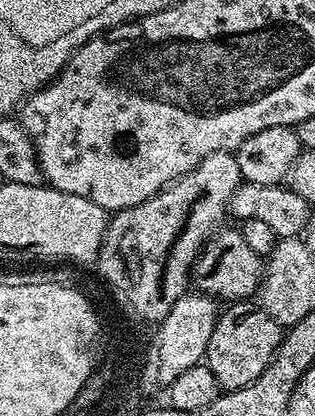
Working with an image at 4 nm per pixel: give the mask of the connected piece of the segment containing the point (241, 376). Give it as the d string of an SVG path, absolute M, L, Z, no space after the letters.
M231 306L231 308L220 315L219 320L215 323L213 334L209 338L209 346L205 357L205 363L209 370L213 370L213 374L219 382L220 389L234 390L236 388L244 388L249 386L257 379L265 369L271 365L271 359L275 357L275 352L279 349L285 335L284 329L265 311L262 307L247 308L242 312L242 307Z

